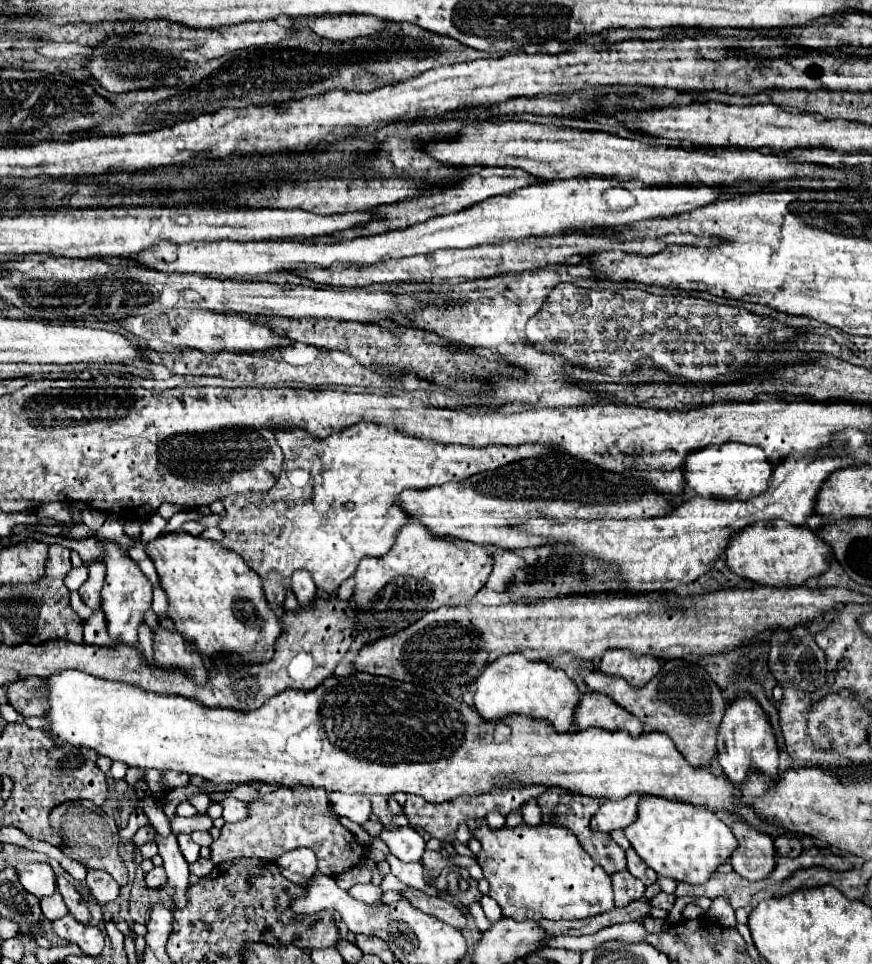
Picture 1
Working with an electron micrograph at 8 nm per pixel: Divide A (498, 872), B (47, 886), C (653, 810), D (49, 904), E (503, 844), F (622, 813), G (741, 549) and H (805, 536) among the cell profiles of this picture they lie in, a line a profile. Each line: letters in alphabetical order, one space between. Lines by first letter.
A E
B
C
D
F
G H

